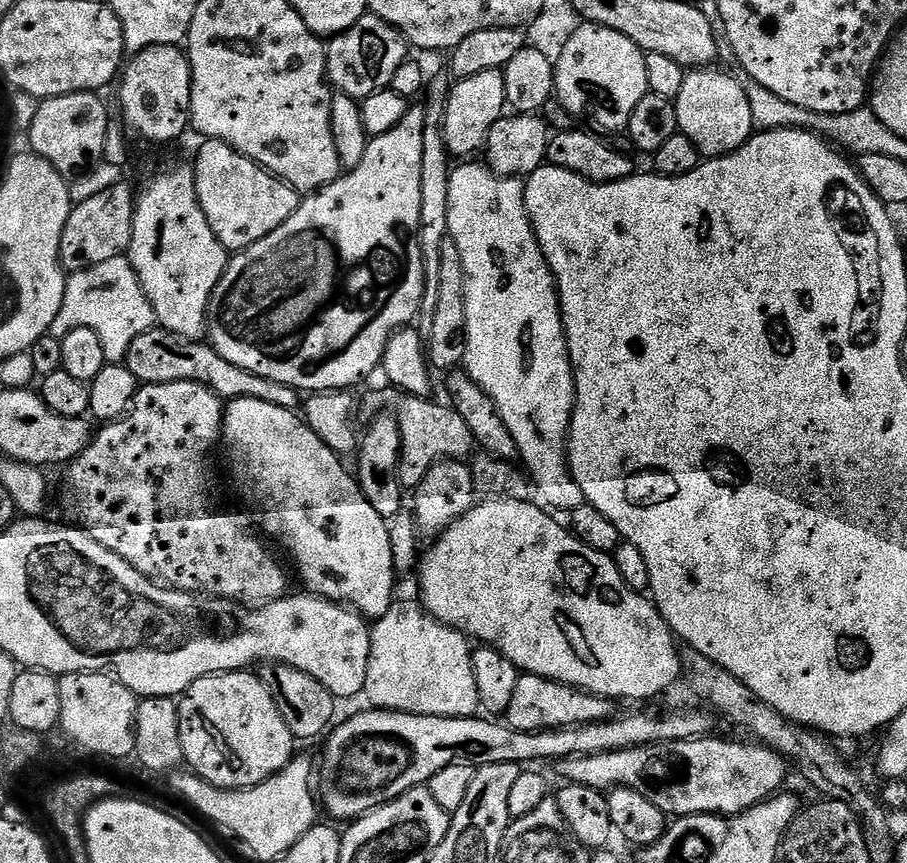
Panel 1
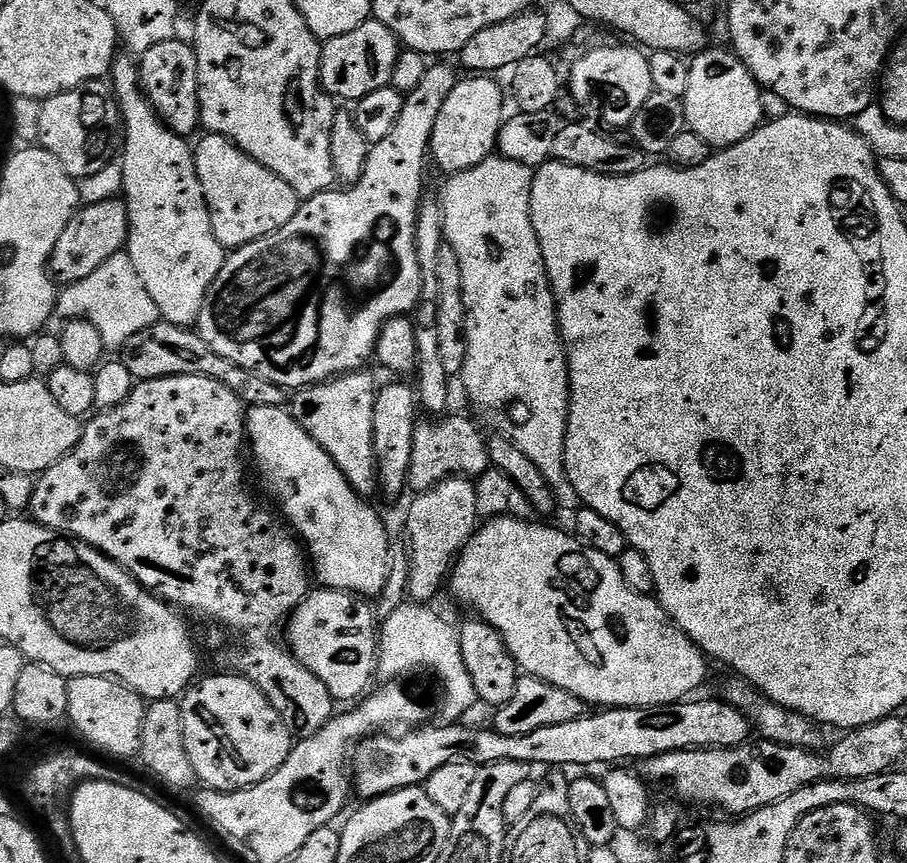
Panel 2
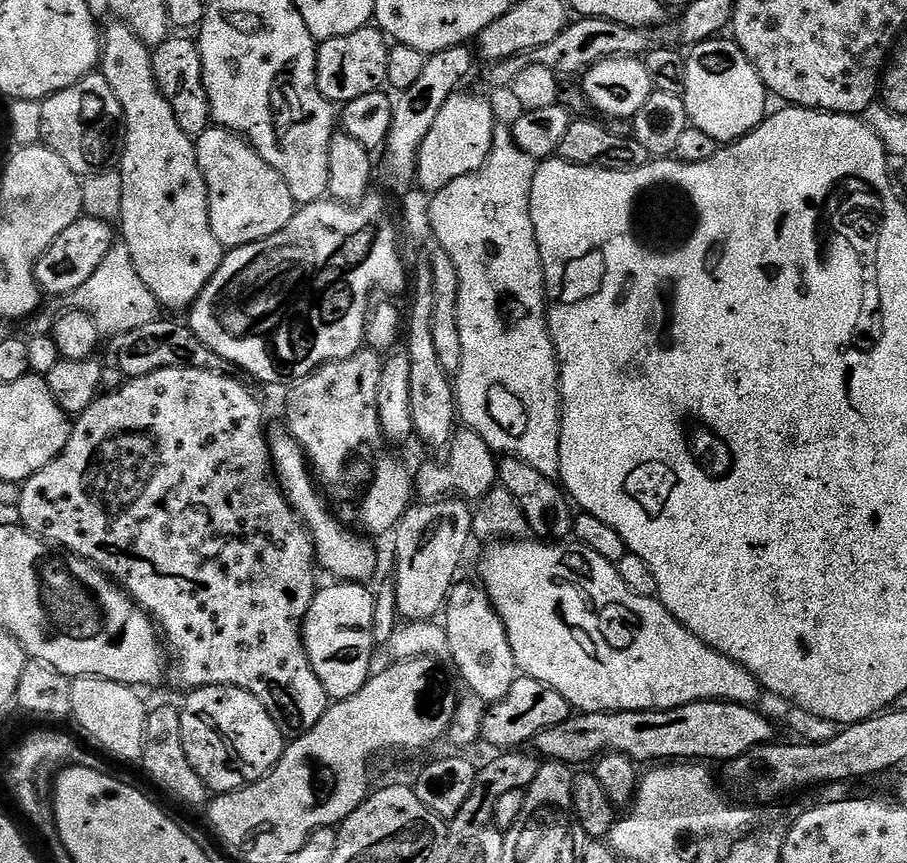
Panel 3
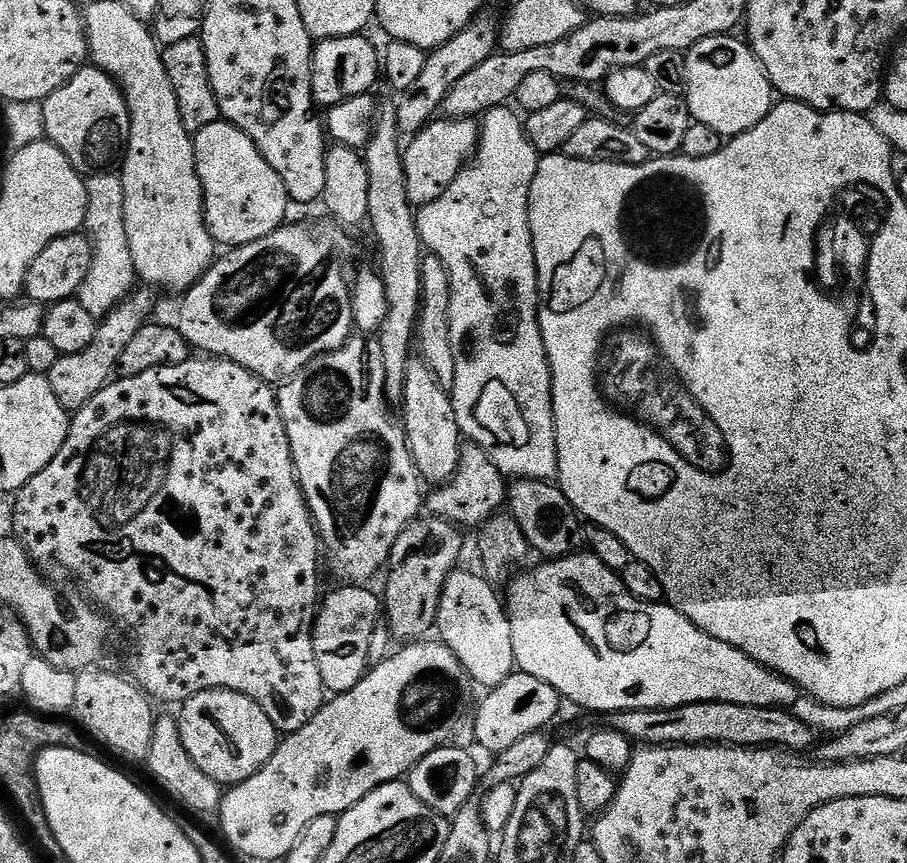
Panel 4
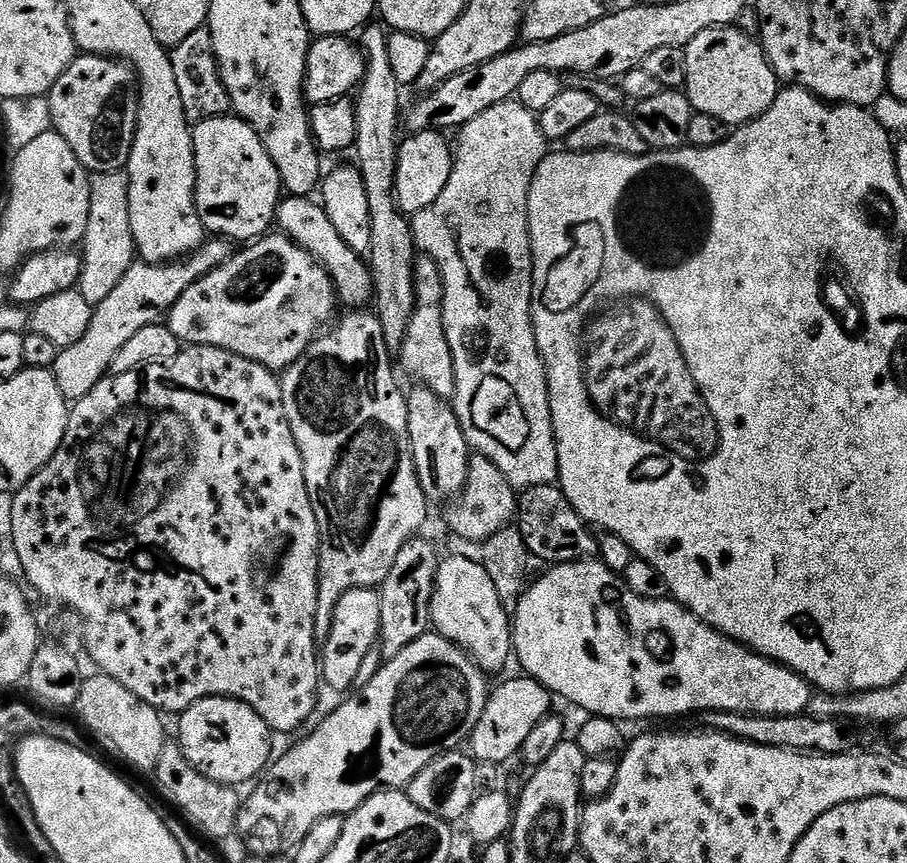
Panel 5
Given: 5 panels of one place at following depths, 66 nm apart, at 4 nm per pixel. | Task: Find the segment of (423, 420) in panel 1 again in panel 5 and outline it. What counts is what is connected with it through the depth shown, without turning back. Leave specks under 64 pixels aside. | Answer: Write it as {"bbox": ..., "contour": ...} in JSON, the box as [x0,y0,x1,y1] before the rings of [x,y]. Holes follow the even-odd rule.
{"bbox":[446,454,518,546],"contour":[[[476,454],[468,461],[468,481],[464,491],[455,502],[447,505],[446,511],[449,530],[458,539],[469,540],[473,546],[479,546],[517,519],[518,492],[502,474],[502,470],[490,462],[490,458]]]}

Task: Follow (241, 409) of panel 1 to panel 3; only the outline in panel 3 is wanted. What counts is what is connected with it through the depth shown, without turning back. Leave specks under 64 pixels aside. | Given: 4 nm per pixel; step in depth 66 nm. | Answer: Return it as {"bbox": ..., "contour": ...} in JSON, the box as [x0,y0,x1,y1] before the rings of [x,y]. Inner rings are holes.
{"bbox":[270,430,376,582],"contour":[[[284,430],[271,433],[270,447],[274,476],[280,485],[280,491],[284,493],[288,504],[294,509],[312,536],[315,563],[323,571],[325,568],[332,575],[329,577],[335,578],[337,581],[368,582],[368,579],[376,572],[376,548],[372,545],[375,543],[337,519],[333,509],[326,503],[325,497],[310,471],[304,449],[300,447],[293,436],[289,436]]]}

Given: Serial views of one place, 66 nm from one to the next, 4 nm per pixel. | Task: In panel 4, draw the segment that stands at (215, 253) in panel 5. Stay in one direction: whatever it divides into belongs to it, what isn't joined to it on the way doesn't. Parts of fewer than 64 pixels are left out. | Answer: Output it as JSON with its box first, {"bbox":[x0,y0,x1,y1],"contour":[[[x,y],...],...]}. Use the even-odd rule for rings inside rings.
{"bbox":[47,287,156,414],"contour":[[[137,287],[131,296],[97,323],[94,342],[90,342],[86,350],[78,354],[60,355],[58,362],[54,362],[54,367],[47,375],[50,390],[54,390],[54,398],[58,398],[59,404],[69,414],[75,414],[82,406],[86,406],[86,402],[90,402],[90,398],[94,398],[94,394],[101,392],[113,379],[122,358],[122,350],[126,350],[130,338],[134,338],[134,334],[138,334],[138,330],[153,319],[156,300],[152,295],[154,292],[151,287]]]}

